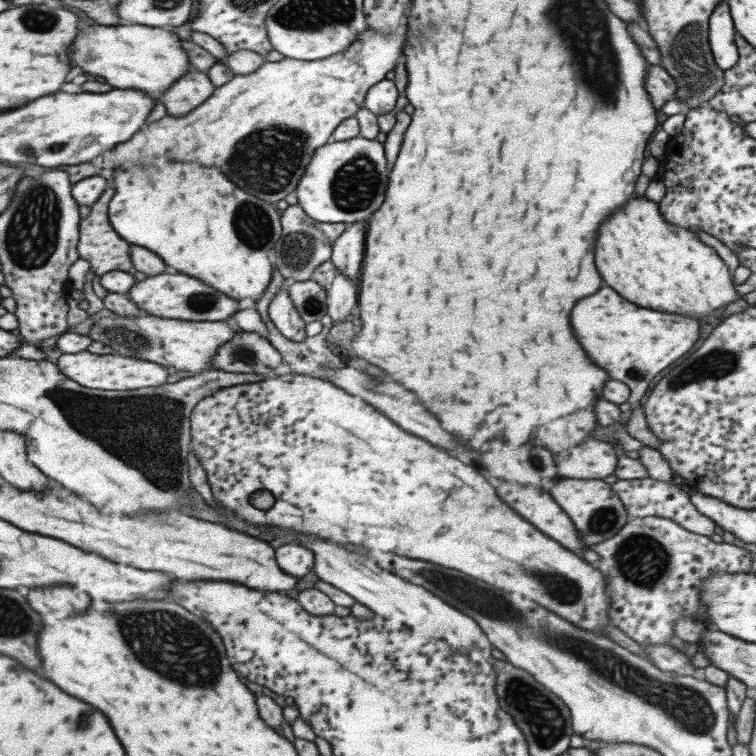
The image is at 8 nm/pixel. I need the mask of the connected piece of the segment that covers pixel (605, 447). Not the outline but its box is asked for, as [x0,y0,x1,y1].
[555,440,619,480]

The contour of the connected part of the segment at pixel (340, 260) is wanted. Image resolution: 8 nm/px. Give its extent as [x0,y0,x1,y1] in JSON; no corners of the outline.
[331,222,366,283]

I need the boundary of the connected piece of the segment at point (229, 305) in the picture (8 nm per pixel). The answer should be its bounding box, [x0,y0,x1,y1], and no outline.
[127,272,239,321]

